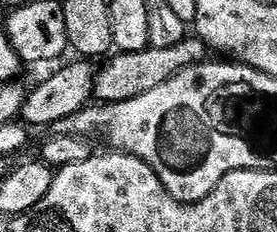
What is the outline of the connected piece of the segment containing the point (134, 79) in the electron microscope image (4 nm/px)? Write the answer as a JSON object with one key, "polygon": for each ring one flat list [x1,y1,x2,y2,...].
{"polygon":[[187,37,170,49,156,49,149,46,145,51,138,53,120,53,115,56,117,59,109,58,103,64,105,67,96,71,96,84,92,94,97,104,100,102,119,105,142,97,142,93,150,93,150,89,158,89,158,85,170,81,170,77,174,77,182,69,197,67,205,62,209,55,210,52,203,41,195,37]]}

